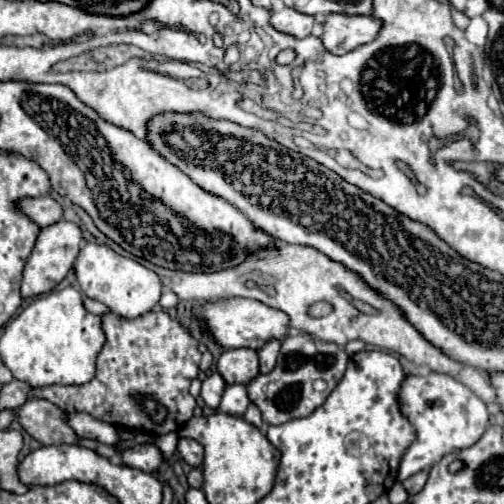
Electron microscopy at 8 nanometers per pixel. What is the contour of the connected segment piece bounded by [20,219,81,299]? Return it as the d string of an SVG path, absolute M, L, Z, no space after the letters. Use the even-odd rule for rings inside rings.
M62 219L48 227L42 227L36 239L36 245L24 267L24 279L22 279L22 291L20 291L22 297L28 299L28 297L36 297L36 295L52 291L72 269L72 263L75 262L80 250L80 243L81 238L75 236L73 228L70 228L70 221Z

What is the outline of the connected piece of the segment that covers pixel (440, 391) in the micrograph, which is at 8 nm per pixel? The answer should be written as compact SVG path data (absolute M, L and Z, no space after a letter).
M444 373L406 377L398 391L398 403L402 415L416 429L416 439L400 459L398 481L404 481L410 475L430 469L434 463L438 463L444 455L452 451L474 445L488 427L486 405L464 383Z

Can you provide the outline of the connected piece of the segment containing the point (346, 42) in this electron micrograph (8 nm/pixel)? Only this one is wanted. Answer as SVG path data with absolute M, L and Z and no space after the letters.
M332 13L324 21L322 41L330 53L342 55L346 51L356 49L358 45L374 41L378 37L382 25L384 23L380 19L376 19L374 15Z

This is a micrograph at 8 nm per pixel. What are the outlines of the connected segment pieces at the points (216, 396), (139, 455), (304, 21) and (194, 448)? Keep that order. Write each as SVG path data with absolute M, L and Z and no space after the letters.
M212 373L212 375L208 375L208 377L202 381L202 391L200 391L200 395L202 395L202 399L204 399L204 403L206 403L208 407L218 409L220 397L222 397L224 389L226 389L226 381L220 377L220 373Z
M144 443L144 445L136 445L132 449L126 449L122 453L122 463L146 473L156 473L158 467L162 465L162 453L156 445L152 443Z
M284 7L284 9L272 13L272 25L274 25L278 31L288 33L288 35L294 35L294 37L298 37L298 39L310 35L314 23L316 23L314 17L304 15L304 13L300 13L300 11L294 11L294 9L290 9L290 7Z
M180 439L178 441L178 451L182 455L182 459L192 465L192 467L200 467L202 459L204 459L204 449L198 441L194 439Z

